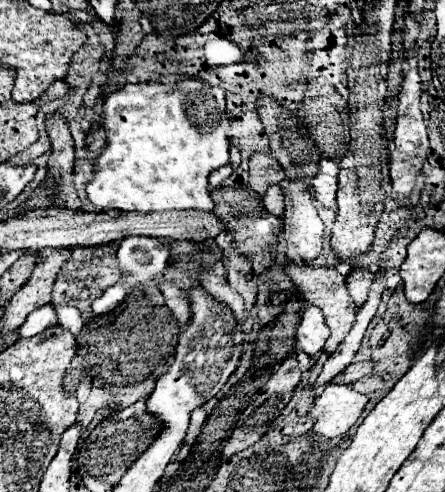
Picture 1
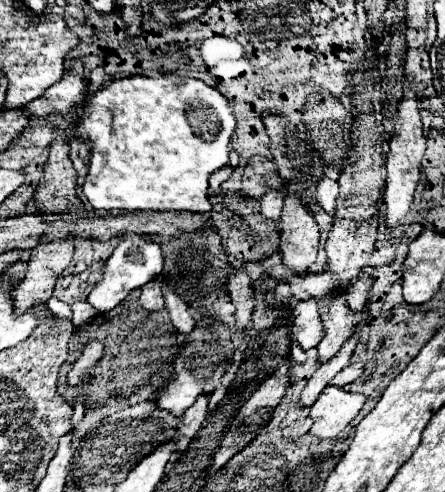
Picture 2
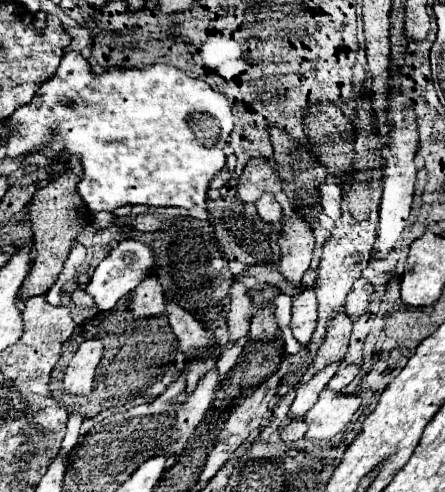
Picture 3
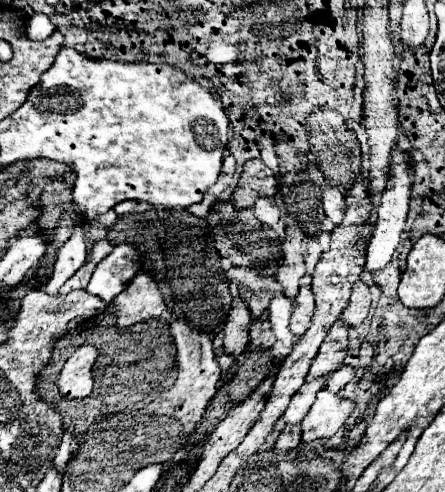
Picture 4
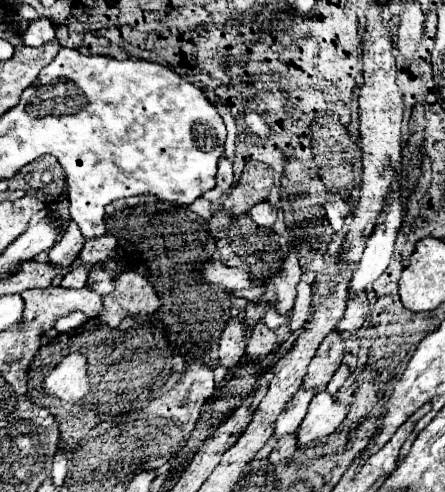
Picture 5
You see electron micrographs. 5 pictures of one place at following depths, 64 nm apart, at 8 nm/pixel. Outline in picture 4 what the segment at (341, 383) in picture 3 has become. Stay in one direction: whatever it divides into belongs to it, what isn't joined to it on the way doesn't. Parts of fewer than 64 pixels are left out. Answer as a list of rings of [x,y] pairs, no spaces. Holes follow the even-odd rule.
[[[344,364],[344,366],[340,366],[340,368],[330,376],[326,388],[328,388],[330,392],[340,392],[352,378],[354,378],[354,370]]]

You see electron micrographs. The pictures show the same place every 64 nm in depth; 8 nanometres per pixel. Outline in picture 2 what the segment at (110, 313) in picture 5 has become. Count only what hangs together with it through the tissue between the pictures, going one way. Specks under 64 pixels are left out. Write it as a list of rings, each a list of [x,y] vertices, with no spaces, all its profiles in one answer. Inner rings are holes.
[[[150,280],[140,288],[140,306],[146,312],[156,312],[164,308],[164,296],[162,296],[162,284],[158,280]]]

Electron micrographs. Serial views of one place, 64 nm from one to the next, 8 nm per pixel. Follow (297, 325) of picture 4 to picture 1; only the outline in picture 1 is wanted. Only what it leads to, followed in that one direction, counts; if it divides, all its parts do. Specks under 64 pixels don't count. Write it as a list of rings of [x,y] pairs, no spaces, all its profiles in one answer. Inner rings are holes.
[[[304,306],[300,310],[300,322],[298,322],[298,328],[296,328],[298,348],[312,356],[318,350],[322,350],[328,336],[330,336],[330,330],[324,324],[324,316],[322,316],[320,308]]]

